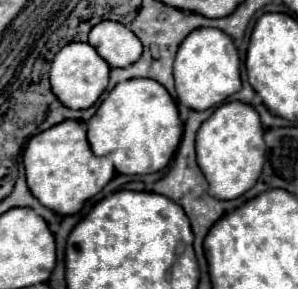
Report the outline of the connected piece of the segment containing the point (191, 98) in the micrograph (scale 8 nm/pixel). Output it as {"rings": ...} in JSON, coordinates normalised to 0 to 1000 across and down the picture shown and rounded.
{"rings":[[[668,97],[648,104],[601,159],[587,194],[581,263],[587,263],[587,311],[601,360],[681,388],[742,353],[755,353],[775,325],[809,311],[809,263],[802,263],[802,187],[782,138],[728,97]]]}

